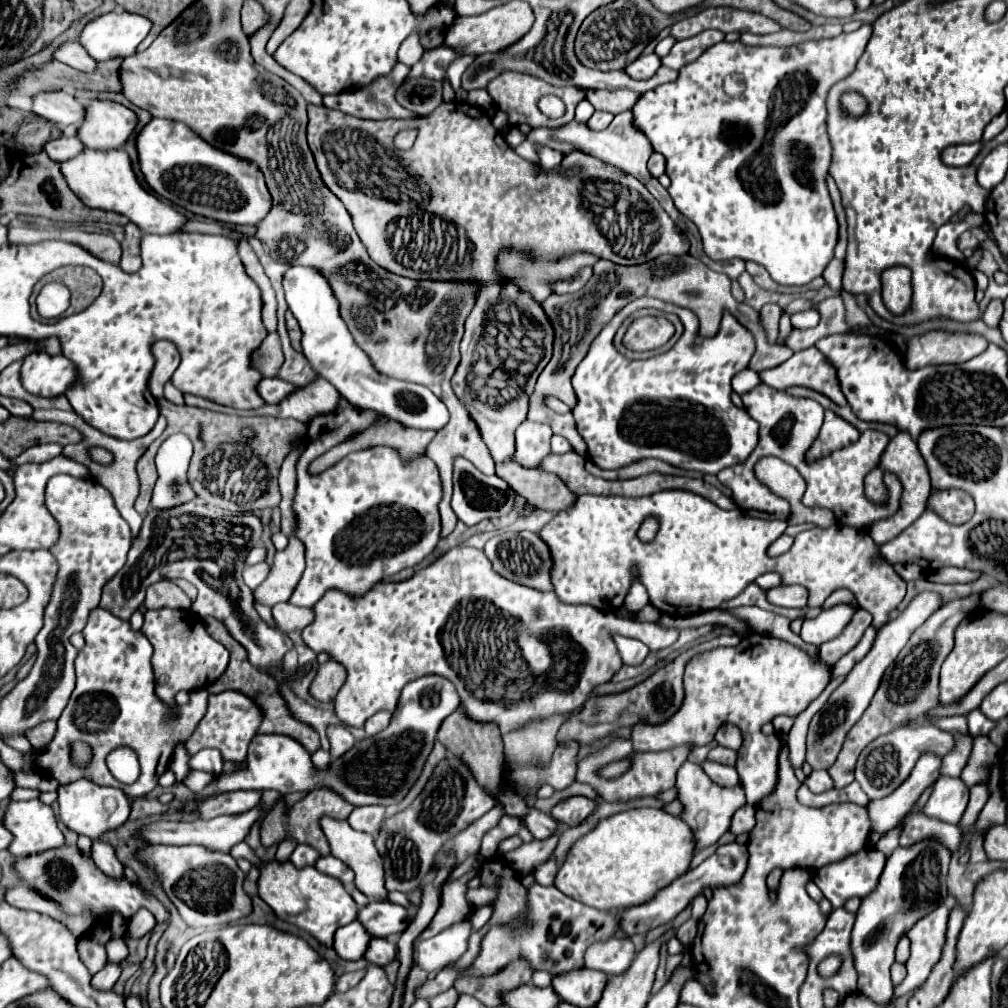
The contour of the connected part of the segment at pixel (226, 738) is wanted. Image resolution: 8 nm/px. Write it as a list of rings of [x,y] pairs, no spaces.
[[[232,690],[212,694],[208,698],[208,702],[210,704],[208,704],[206,716],[202,718],[202,722],[198,724],[194,734],[184,744],[186,752],[192,756],[202,748],[218,748],[222,752],[224,760],[244,762],[246,752],[248,752],[248,744],[250,744],[252,736],[256,736],[256,730],[258,730],[260,720],[262,720],[260,708],[241,692],[232,692]]]

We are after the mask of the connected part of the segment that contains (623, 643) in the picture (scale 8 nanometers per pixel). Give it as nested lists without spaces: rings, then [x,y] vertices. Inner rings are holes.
[[[616,634],[614,636],[614,642],[620,650],[620,656],[622,656],[622,662],[628,664],[628,666],[638,666],[646,656],[648,656],[648,646],[636,638],[626,638],[626,636],[620,636]]]

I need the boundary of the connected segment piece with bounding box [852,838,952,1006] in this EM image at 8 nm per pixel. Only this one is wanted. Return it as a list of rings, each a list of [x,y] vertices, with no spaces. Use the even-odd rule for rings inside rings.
[[[936,838],[920,840],[908,848],[898,846],[886,860],[886,868],[874,892],[862,898],[852,930],[852,952],[858,970],[858,992],[868,996],[876,1004],[890,1004],[892,980],[890,966],[894,962],[894,950],[898,940],[912,928],[914,922],[924,918],[940,904],[940,896],[948,894],[946,874],[952,852]]]

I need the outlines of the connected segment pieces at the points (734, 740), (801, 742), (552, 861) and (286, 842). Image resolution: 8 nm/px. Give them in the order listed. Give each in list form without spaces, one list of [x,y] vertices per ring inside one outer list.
[[[724,724],[724,728],[718,730],[716,740],[720,746],[738,750],[742,746],[742,732],[740,732],[740,728],[736,728],[736,724]]]
[[[846,676],[832,678],[825,690],[820,696],[812,701],[808,708],[794,720],[792,730],[788,732],[788,744],[790,744],[790,762],[794,764],[794,768],[802,766],[804,758],[806,758],[806,734],[808,734],[808,724],[812,720],[812,716],[826,704],[830,694],[846,679]]]
[[[552,855],[547,862],[538,866],[536,870],[532,872],[532,876],[534,876],[534,880],[536,880],[538,884],[552,886],[552,882],[554,882],[554,876],[556,876],[557,871],[556,859],[554,855]]]
[[[284,838],[284,840],[278,844],[276,860],[278,860],[278,862],[288,860],[288,858],[290,858],[290,854],[294,852],[294,848],[296,848],[296,840],[292,840],[292,838]]]

